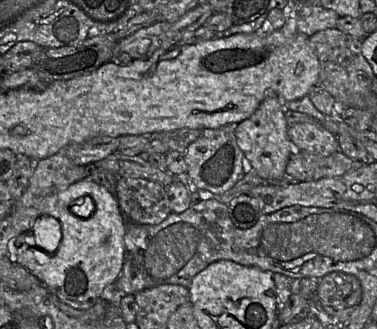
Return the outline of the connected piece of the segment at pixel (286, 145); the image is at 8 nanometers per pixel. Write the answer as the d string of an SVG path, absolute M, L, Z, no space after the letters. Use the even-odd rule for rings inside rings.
M268 96L249 118L234 127L237 144L244 154L245 162L253 172L272 184L292 183L286 181L285 169L295 149L288 135L285 111L286 107L278 97Z

